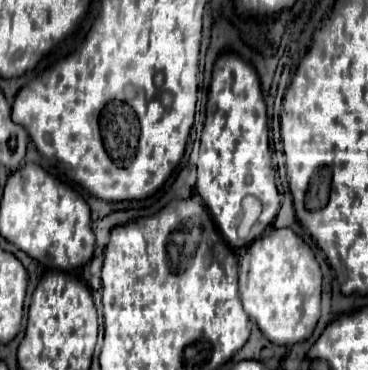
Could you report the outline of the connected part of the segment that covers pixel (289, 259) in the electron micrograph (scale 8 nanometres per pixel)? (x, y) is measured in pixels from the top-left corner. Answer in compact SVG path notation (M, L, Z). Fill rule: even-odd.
M274 229L256 239L240 259L240 295L242 305L248 317L258 325L262 335L274 345L292 347L300 341L306 341L320 319L320 293L322 293L322 273L312 249L292 231L292 229Z

